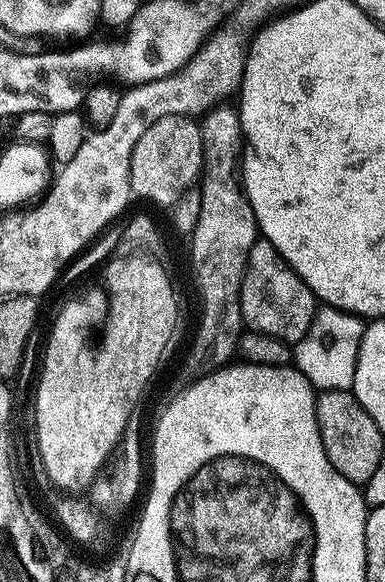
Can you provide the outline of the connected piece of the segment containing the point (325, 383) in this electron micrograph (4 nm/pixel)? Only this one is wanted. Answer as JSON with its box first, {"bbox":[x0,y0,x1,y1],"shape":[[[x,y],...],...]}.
{"bbox":[293,307,363,392],"shape":[[[319,307],[315,311],[312,326],[306,331],[304,338],[293,345],[293,363],[315,389],[324,392],[340,388],[353,389],[363,331],[363,317],[354,316],[351,312],[342,312],[339,308]]]}

